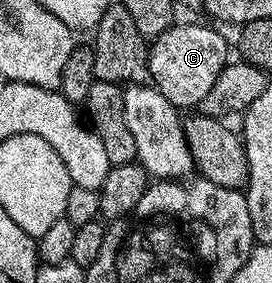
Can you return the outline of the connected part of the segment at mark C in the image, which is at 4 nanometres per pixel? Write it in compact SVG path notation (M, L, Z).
M178 21L149 44L152 86L164 93L164 97L168 97L170 104L176 108L197 108L201 105L227 65L226 39L217 31L219 28L214 27Z

